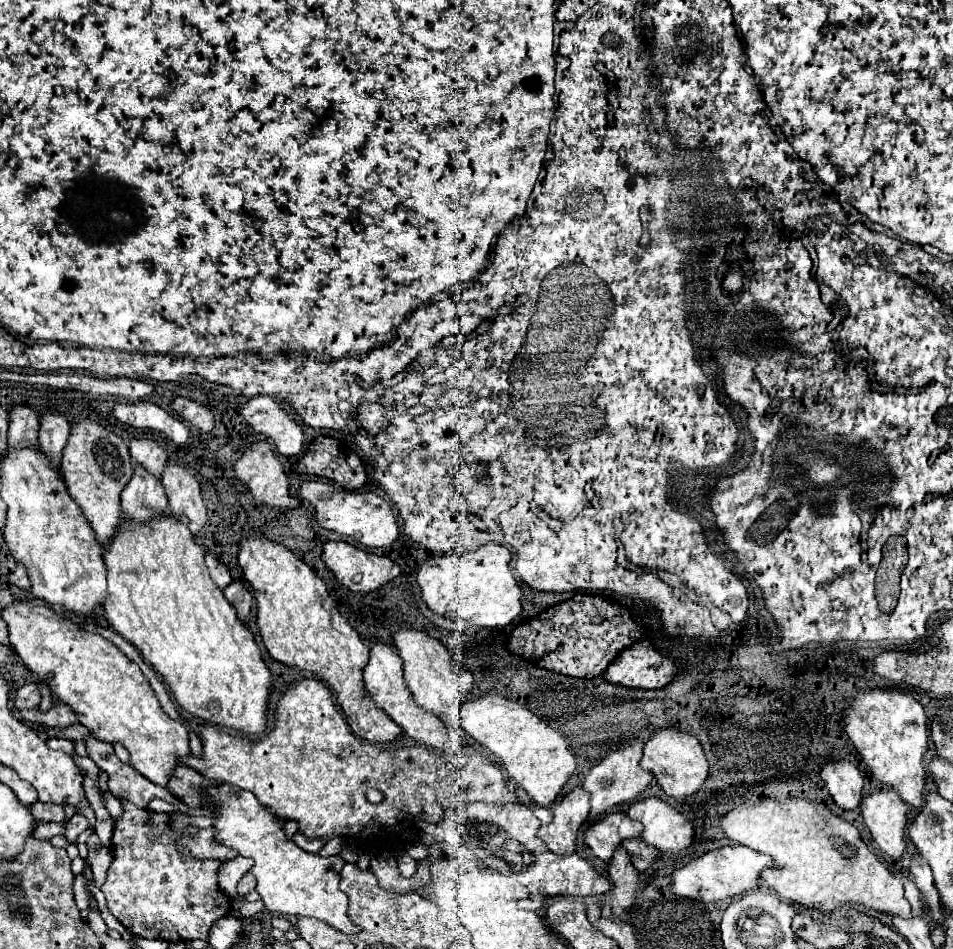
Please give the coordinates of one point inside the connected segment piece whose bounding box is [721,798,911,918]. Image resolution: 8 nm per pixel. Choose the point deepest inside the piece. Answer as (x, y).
(822, 863)

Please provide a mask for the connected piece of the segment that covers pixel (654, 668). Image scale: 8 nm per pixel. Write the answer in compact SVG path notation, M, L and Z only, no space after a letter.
M639 640L621 650L603 678L625 688L663 688L679 672L679 666L661 654L649 640Z

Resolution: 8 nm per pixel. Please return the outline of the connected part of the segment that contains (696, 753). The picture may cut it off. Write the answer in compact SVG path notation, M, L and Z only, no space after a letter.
M677 728L659 730L657 734L653 734L651 740L647 740L643 752L645 754L641 760L641 768L651 772L655 776L657 784L661 786L661 790L671 798L693 796L695 792L699 792L699 788L703 786L703 782L707 778L709 764L707 764L707 758L703 754L699 740L683 730L677 730Z

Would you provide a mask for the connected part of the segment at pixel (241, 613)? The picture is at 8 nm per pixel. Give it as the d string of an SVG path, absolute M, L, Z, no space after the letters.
M231 582L225 590L223 590L227 602L237 610L237 618L245 620L251 612L251 602L253 602L253 594L241 584L241 582Z

